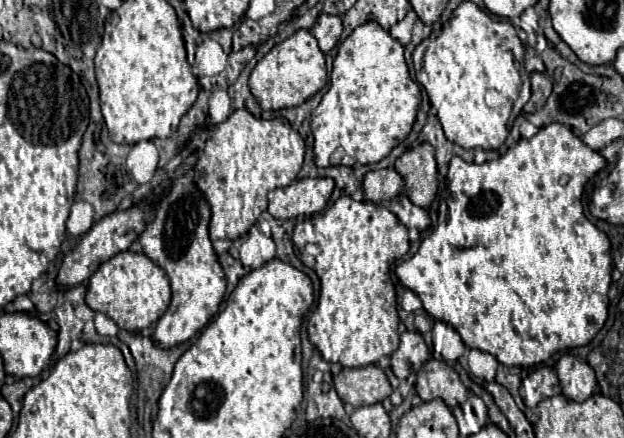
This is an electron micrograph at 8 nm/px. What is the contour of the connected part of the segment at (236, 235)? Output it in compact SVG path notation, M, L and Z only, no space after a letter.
M246 109L232 111L224 123L218 123L210 131L198 163L192 169L194 183L202 189L212 209L210 239L236 241L244 237L260 213L266 211L266 195L272 189L290 185L296 179L302 161L304 139L286 119L258 119Z

